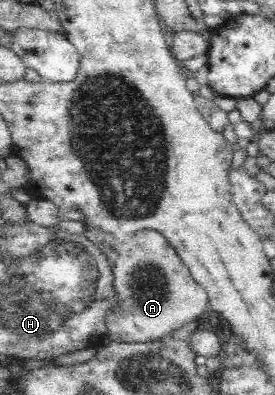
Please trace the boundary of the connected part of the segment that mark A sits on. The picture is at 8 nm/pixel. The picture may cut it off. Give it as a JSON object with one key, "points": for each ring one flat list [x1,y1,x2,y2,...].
{"points":[[85,226,83,234,102,249,114,270,114,287,120,298,120,307,116,311,109,311,106,316,107,336,111,341,147,342,163,338,187,322,202,321,204,324,205,312,208,307,208,292,193,279,189,268,161,233,145,230,119,240,109,233]]}

